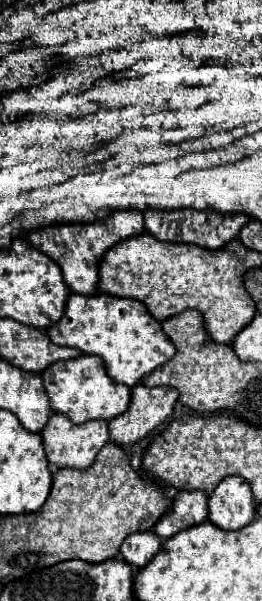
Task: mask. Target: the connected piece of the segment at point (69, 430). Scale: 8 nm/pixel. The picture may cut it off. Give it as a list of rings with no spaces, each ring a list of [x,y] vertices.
[[[54,412],[40,432],[46,448],[46,458],[52,468],[90,468],[96,462],[100,448],[110,440],[110,430],[106,420],[92,420],[86,424],[72,424],[64,414]]]

